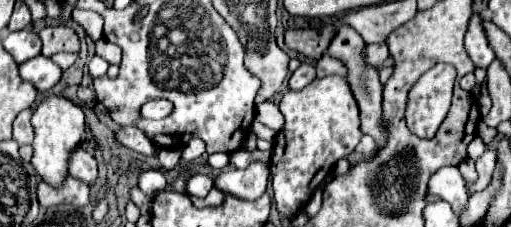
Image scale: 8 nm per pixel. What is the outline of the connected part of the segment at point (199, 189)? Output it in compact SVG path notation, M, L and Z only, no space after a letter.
M194 174L188 180L188 184L186 184L188 192L194 194L194 196L198 196L198 198L206 198L208 192L212 190L212 186L214 186L214 180L210 176L206 176L206 174Z

